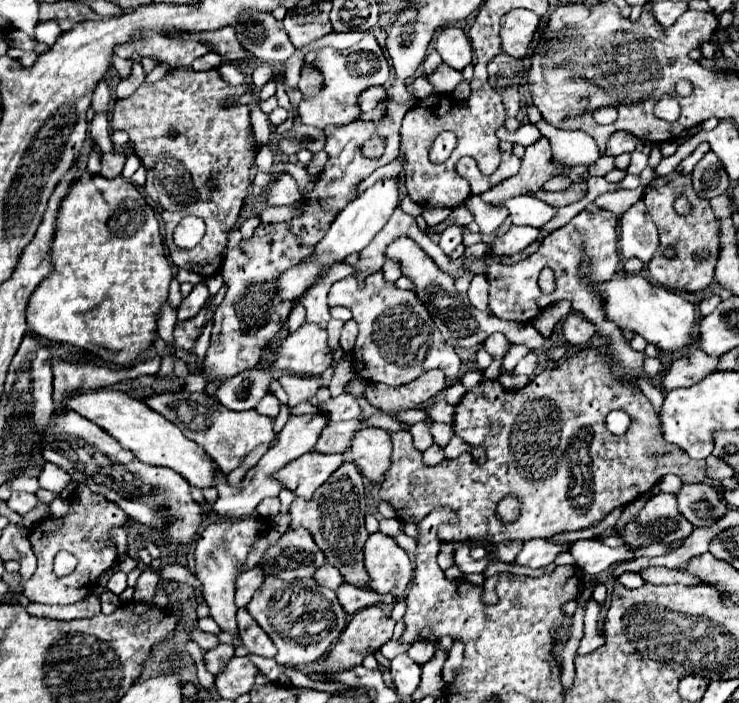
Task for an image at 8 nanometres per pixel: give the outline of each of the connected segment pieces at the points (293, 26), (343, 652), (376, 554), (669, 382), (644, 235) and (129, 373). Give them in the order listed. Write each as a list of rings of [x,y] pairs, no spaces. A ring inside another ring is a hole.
[[[311,1],[315,3],[311,11],[303,13],[287,13],[285,15],[285,31],[295,45],[295,49],[303,49],[317,41],[319,37],[331,33],[331,21],[329,21],[329,11],[331,11],[331,1]]]
[[[373,605],[373,607],[369,607],[369,609],[357,611],[357,613],[353,615],[353,619],[347,623],[345,631],[341,633],[341,637],[337,639],[335,647],[325,655],[325,659],[323,659],[323,667],[325,667],[325,669],[323,669],[323,673],[325,673],[327,677],[333,677],[333,675],[337,675],[337,673],[343,673],[343,671],[347,671],[347,669],[353,669],[355,665],[361,665],[361,661],[363,661],[367,655],[375,653],[383,643],[387,643],[387,641],[391,639],[393,627],[395,627],[395,621],[393,621],[391,617],[387,617],[387,615],[381,611],[381,607],[377,607],[377,605]]]
[[[379,531],[369,535],[363,547],[363,563],[371,579],[369,589],[379,595],[391,593],[395,599],[405,599],[413,579],[413,565],[393,537]]]
[[[691,347],[681,359],[673,361],[673,365],[669,367],[669,371],[663,379],[663,387],[667,391],[671,391],[677,387],[695,385],[695,383],[703,381],[707,375],[711,375],[717,369],[717,363],[719,363],[719,359],[705,355],[697,347]]]
[[[637,201],[619,219],[619,251],[623,259],[637,257],[645,265],[659,249],[659,233],[645,213],[645,203]]]
[[[155,355],[153,359],[145,359],[145,361],[137,361],[135,365],[129,367],[99,367],[95,363],[87,363],[87,365],[77,365],[77,363],[69,363],[69,361],[53,361],[53,405],[55,405],[55,415],[65,415],[67,411],[67,399],[75,393],[87,393],[87,391],[97,391],[97,389],[105,389],[105,387],[113,387],[115,383],[127,381],[127,379],[135,379],[141,375],[157,375],[161,365],[161,357]]]

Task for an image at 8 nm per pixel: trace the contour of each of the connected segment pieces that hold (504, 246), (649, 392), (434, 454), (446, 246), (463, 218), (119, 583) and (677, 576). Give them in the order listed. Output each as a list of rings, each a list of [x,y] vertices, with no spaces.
[[[513,225],[503,237],[495,239],[491,243],[493,255],[515,255],[521,253],[525,247],[529,247],[533,241],[537,241],[539,229],[535,227],[517,227]]]
[[[639,377],[639,379],[637,379],[637,385],[639,385],[639,389],[643,391],[643,395],[651,401],[653,409],[659,413],[659,411],[661,411],[661,403],[663,403],[663,393],[661,393],[661,391],[655,387],[655,383],[649,381],[647,377]]]
[[[433,443],[427,451],[423,451],[423,461],[425,461],[427,465],[437,465],[437,463],[441,463],[443,459],[445,459],[443,447],[439,447],[437,443]]]
[[[447,227],[441,235],[441,249],[445,255],[451,255],[455,251],[455,247],[461,243],[461,229],[459,227]]]
[[[461,205],[461,207],[457,207],[457,209],[453,209],[453,213],[449,215],[449,219],[447,221],[443,221],[441,225],[437,225],[437,227],[433,227],[431,231],[443,231],[447,225],[451,225],[451,223],[459,223],[459,225],[469,225],[473,219],[471,219],[471,213],[469,211],[465,211],[467,207],[465,205]]]
[[[115,571],[115,573],[111,575],[111,581],[107,583],[107,589],[109,589],[111,593],[119,595],[125,587],[127,587],[127,575],[125,575],[123,571]]]
[[[649,567],[641,571],[643,579],[653,585],[669,585],[669,583],[681,583],[681,585],[697,585],[701,583],[695,575],[689,575],[687,569],[665,569],[665,567]]]

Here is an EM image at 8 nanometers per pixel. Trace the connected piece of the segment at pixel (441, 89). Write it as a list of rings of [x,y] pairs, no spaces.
[[[439,65],[433,73],[425,73],[423,75],[431,85],[433,89],[439,93],[439,95],[445,95],[445,93],[451,93],[455,87],[457,87],[457,81],[463,79],[463,75],[459,71],[453,71],[449,69],[447,65]]]

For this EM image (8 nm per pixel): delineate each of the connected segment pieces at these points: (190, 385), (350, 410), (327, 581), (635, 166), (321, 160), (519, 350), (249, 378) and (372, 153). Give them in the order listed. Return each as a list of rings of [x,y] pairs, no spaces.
[[[193,373],[193,375],[189,375],[189,377],[187,377],[187,383],[185,383],[183,391],[191,391],[191,393],[204,392],[205,387],[205,379],[203,379],[199,373]]]
[[[343,393],[339,397],[333,397],[333,399],[327,399],[325,403],[319,405],[319,409],[329,421],[357,419],[359,413],[361,413],[361,407],[357,405],[357,401],[347,393]]]
[[[323,565],[323,567],[319,567],[313,579],[315,579],[321,587],[327,587],[327,589],[333,589],[333,591],[337,591],[337,587],[341,587],[341,583],[345,583],[343,575],[341,575],[333,565]]]
[[[634,151],[634,156],[631,159],[630,165],[627,168],[627,173],[639,175],[648,165],[648,156]]]
[[[325,151],[315,153],[315,155],[313,155],[313,159],[311,159],[311,163],[307,165],[307,171],[309,171],[311,175],[317,175],[319,171],[323,171],[323,167],[325,167],[325,159],[327,159]]]
[[[511,343],[509,345],[509,349],[507,349],[507,353],[501,357],[501,365],[503,365],[503,369],[505,371],[513,371],[513,367],[529,353],[531,349],[529,347],[525,347],[525,345],[521,345],[521,343]]]
[[[247,369],[233,379],[225,381],[215,393],[217,401],[231,411],[249,411],[269,393],[273,371],[265,369]]]
[[[371,137],[371,139],[365,141],[365,145],[363,145],[363,153],[365,153],[367,157],[381,157],[381,155],[383,155],[383,147],[385,147],[385,143],[383,143],[379,137]]]

